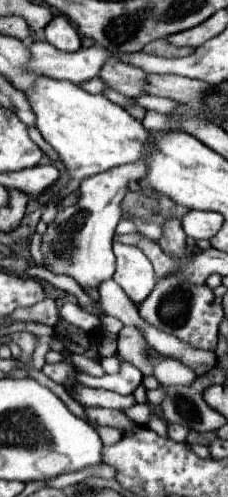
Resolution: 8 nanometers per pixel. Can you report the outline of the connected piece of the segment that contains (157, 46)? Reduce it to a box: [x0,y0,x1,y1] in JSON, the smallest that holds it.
[144,38,192,58]

